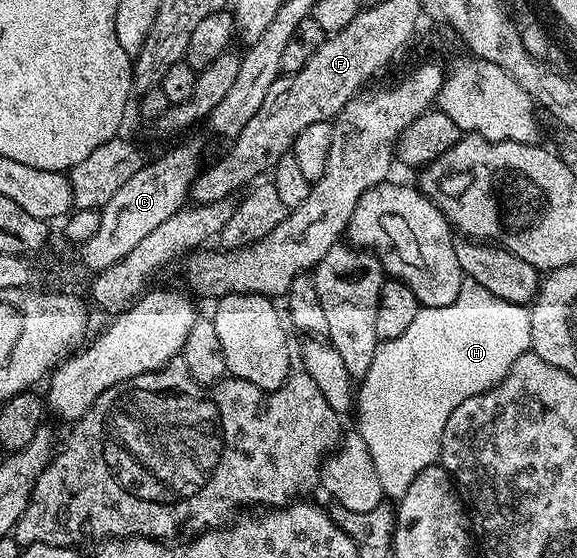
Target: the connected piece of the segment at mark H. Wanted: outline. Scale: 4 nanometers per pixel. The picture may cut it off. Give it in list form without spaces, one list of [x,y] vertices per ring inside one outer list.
[[[465,279],[462,290],[458,290],[458,298],[454,298],[450,306],[421,307],[420,312],[414,314],[414,322],[410,322],[406,334],[377,343],[374,362],[370,362],[370,370],[366,370],[358,384],[354,417],[360,427],[358,434],[362,442],[366,442],[366,450],[370,450],[370,458],[374,458],[378,482],[382,482],[382,490],[389,501],[402,499],[410,482],[414,482],[422,470],[439,461],[442,430],[446,430],[450,414],[454,414],[466,398],[488,392],[502,382],[510,366],[529,352],[532,347],[531,317],[531,311],[525,305],[506,302],[490,294],[486,286]]]

